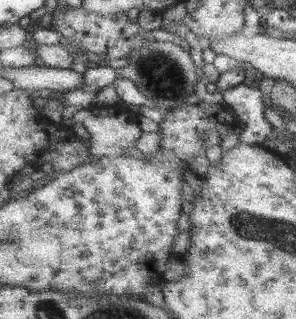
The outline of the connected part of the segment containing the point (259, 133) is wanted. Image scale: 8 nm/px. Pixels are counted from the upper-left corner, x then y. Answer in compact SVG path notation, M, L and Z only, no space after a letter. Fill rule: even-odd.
M243 83L219 93L225 104L238 115L240 122L246 124L240 132L240 142L255 145L265 142L273 128L265 118L264 93Z

